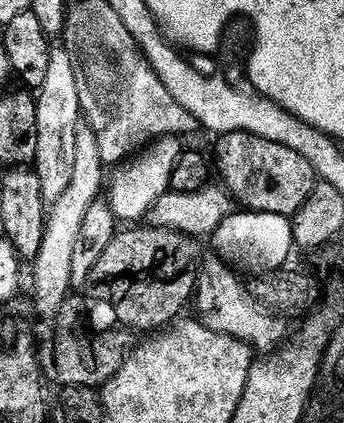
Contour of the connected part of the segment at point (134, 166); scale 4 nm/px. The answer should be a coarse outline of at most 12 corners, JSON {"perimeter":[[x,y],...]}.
{"perimeter":[[162,137],[121,162],[107,203],[137,224],[164,194],[183,149]]}

